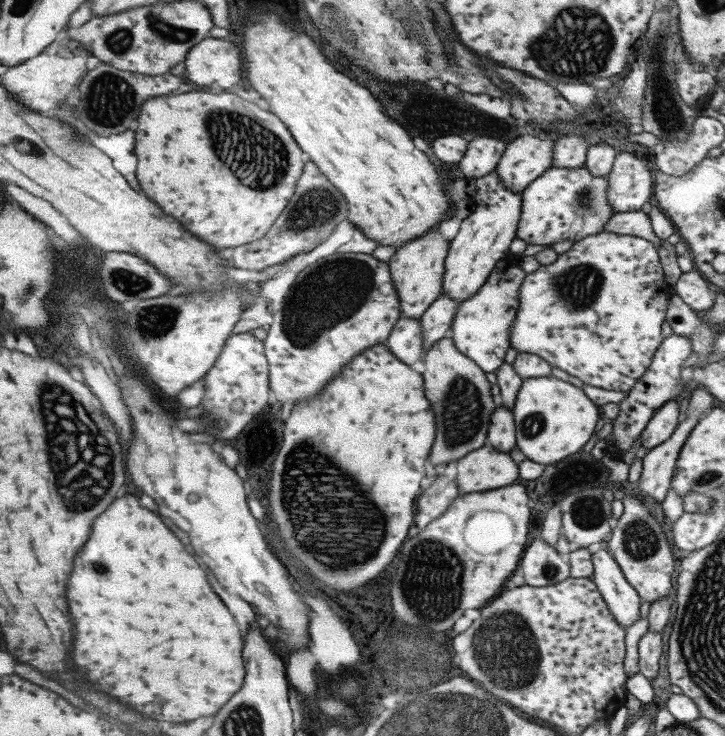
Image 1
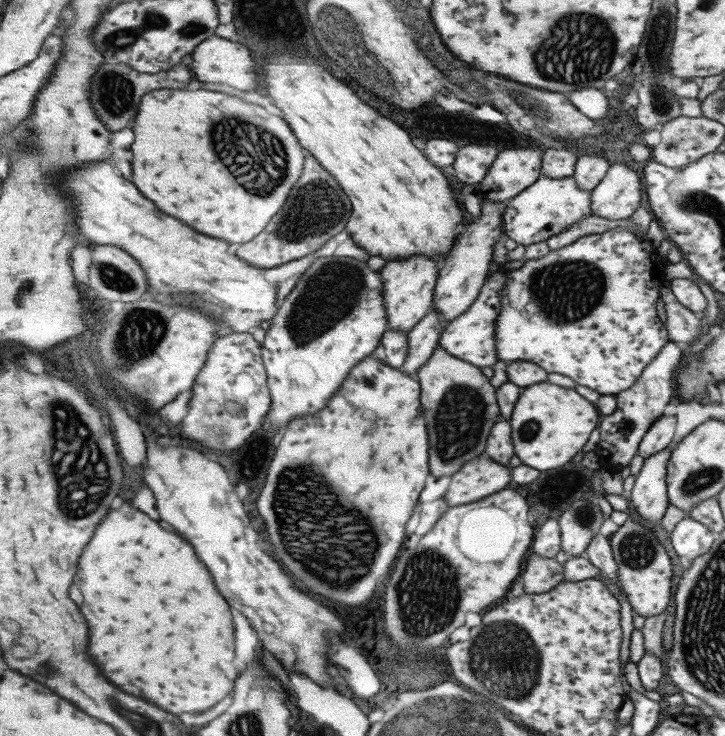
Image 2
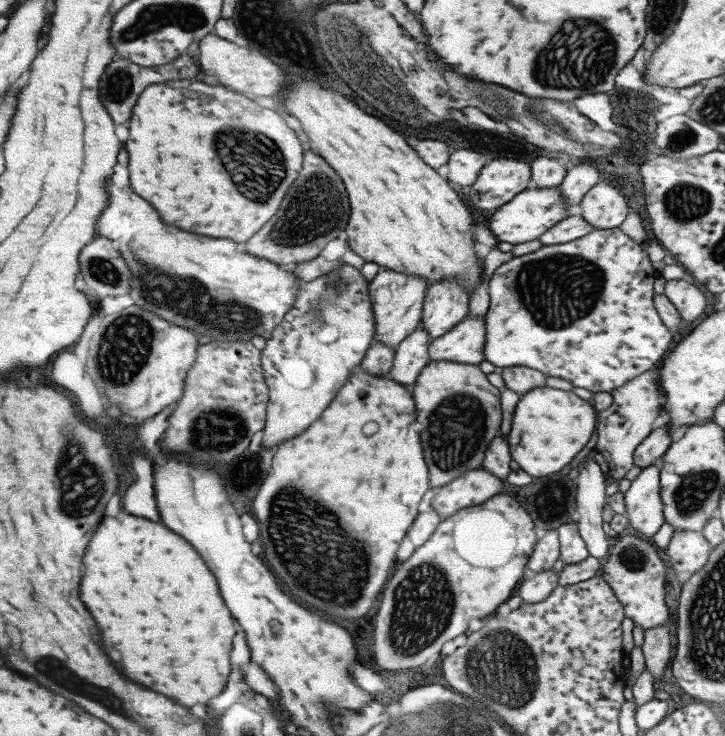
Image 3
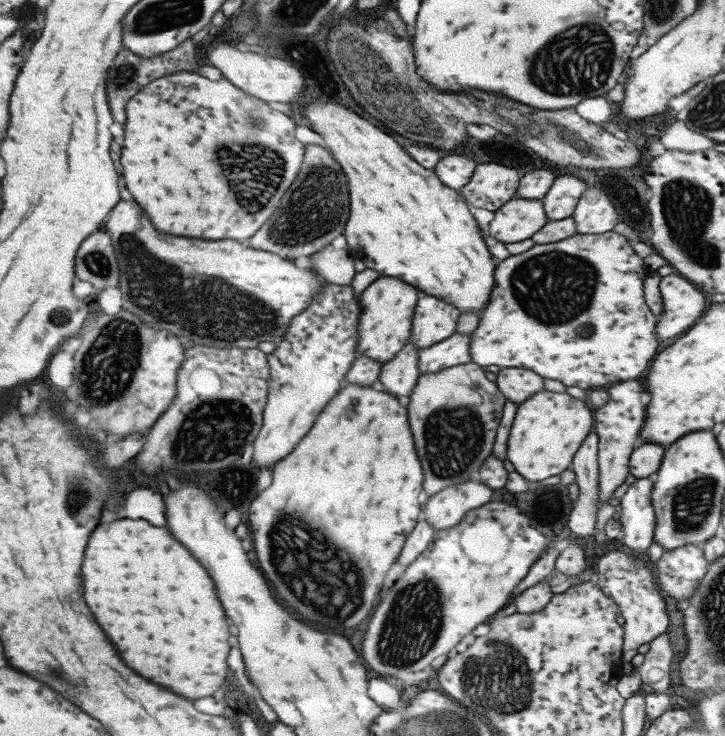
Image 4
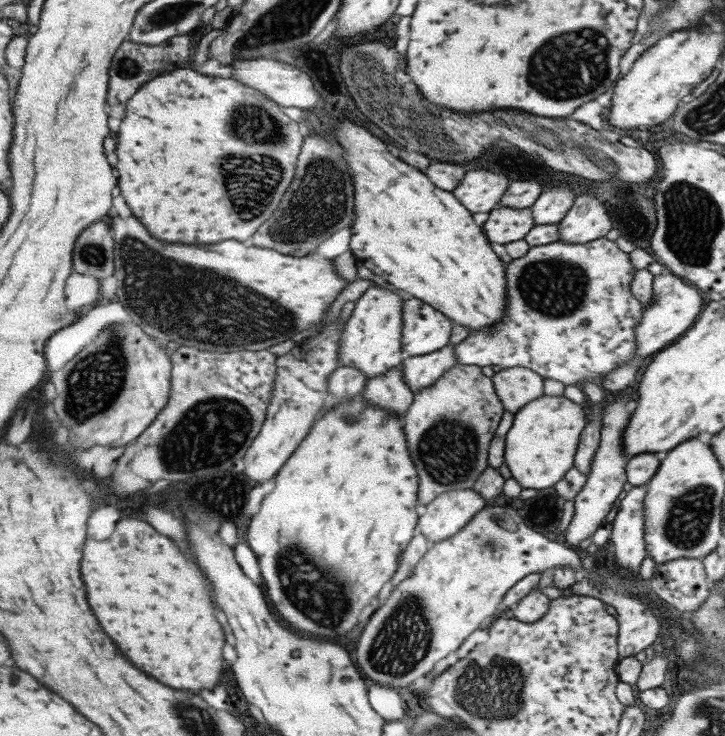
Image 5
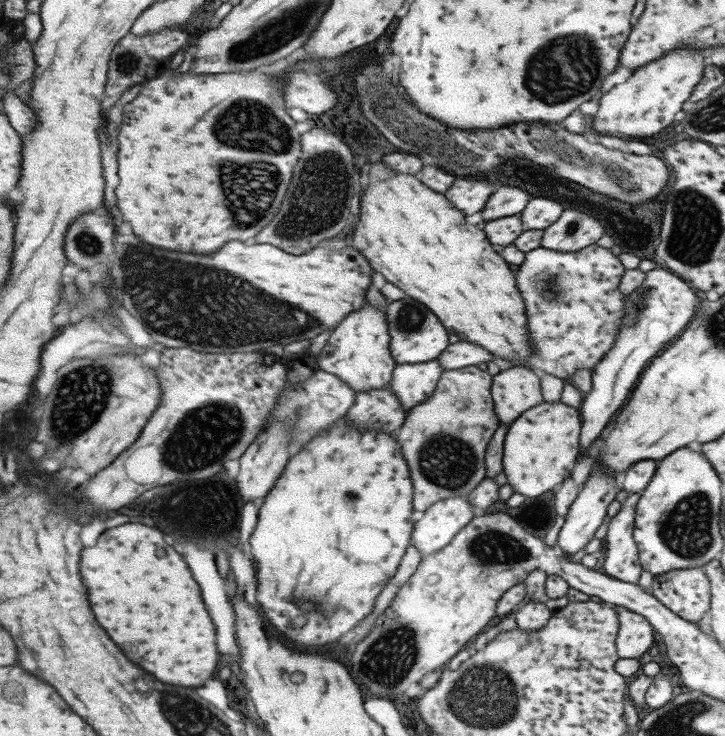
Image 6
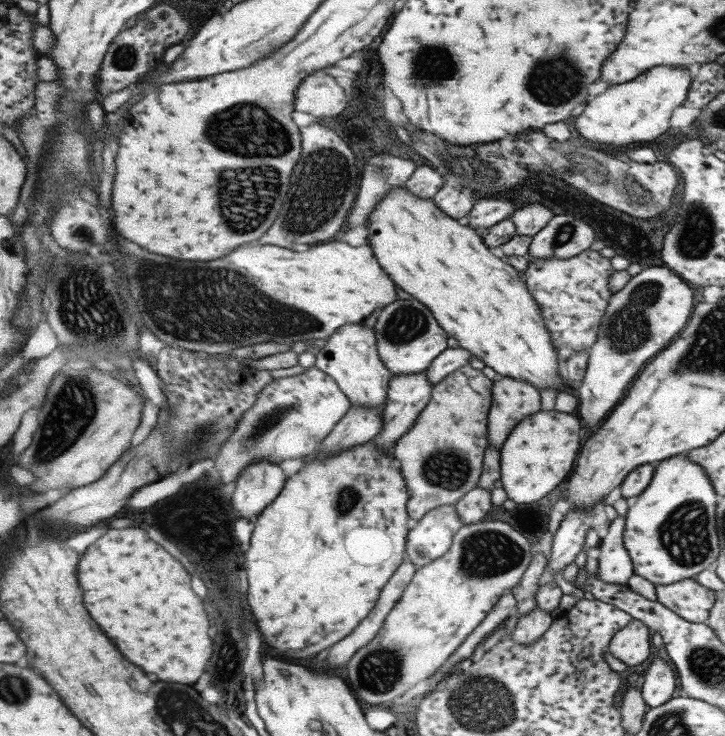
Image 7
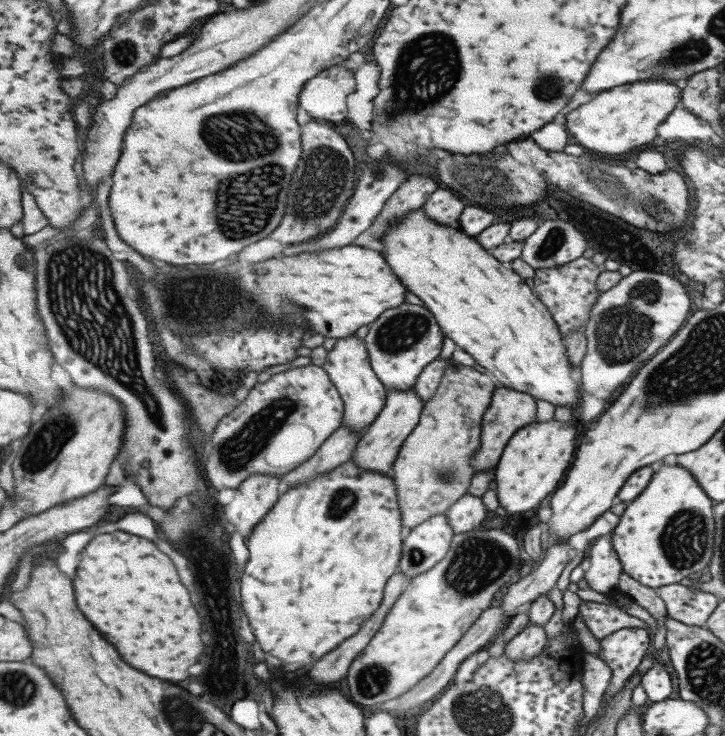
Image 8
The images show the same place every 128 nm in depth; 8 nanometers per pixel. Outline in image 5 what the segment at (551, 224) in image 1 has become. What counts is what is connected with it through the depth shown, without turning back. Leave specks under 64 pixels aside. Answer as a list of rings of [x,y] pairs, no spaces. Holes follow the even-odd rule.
[[[497,207],[489,213],[484,230],[490,242],[509,244],[523,240],[536,226],[533,209]]]

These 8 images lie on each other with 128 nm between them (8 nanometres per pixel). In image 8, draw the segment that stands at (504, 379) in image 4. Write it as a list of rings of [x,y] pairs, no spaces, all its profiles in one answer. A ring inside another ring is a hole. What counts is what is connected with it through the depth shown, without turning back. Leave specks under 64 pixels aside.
[[[507,387],[497,388],[492,399],[492,405],[484,416],[481,448],[476,452],[476,456],[472,460],[472,465],[476,468],[476,471],[496,468],[505,452],[505,448],[512,440],[512,436],[515,436],[517,431],[523,429],[524,426],[532,425],[537,420],[538,400],[531,394],[511,390],[511,388]]]

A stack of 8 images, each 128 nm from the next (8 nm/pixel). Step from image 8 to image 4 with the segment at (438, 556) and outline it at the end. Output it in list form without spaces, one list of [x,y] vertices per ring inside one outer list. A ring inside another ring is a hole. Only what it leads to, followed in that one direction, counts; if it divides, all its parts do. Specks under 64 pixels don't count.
[[[463,481],[448,486],[427,501],[425,518],[439,530],[460,524],[466,514],[491,502],[495,489],[482,481]]]

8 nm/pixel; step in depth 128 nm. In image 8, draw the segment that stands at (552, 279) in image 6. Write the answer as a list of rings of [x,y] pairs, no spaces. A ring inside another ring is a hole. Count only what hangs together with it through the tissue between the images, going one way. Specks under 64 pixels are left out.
[[[582,257],[559,268],[545,268],[545,270],[536,270],[536,272],[535,278],[530,283],[535,294],[548,306],[565,340],[574,330],[586,331],[592,310],[601,295],[597,288],[597,281],[605,272],[604,268],[597,266],[591,258]]]

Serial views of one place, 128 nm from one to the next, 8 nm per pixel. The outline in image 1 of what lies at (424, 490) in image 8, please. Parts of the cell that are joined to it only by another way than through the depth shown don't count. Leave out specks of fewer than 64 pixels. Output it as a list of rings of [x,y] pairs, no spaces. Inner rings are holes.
[[[451,334],[426,351],[424,364],[425,392],[433,406],[437,406],[437,422],[441,422],[441,430],[437,430],[437,446],[433,448],[435,452],[431,458],[437,466],[445,462],[459,462],[459,458],[486,444],[492,414],[497,408],[491,396],[491,382],[487,380],[485,371],[458,349]]]

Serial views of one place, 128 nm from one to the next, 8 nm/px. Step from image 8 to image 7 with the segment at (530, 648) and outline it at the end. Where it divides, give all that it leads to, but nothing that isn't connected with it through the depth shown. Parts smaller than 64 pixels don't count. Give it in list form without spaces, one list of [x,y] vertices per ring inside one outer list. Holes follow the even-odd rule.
[[[537,607],[529,614],[524,614],[519,618],[511,633],[511,638],[517,641],[518,644],[530,645],[540,639],[551,628],[554,619],[550,612]]]

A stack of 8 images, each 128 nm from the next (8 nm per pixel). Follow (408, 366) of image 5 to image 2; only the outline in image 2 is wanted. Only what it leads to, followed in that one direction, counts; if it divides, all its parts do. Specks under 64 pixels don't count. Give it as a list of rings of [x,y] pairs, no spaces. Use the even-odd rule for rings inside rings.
[[[501,265],[499,271],[494,272],[488,278],[484,289],[481,290],[480,296],[469,307],[469,310],[463,313],[463,316],[455,318],[455,321],[447,324],[440,340],[440,346],[449,351],[449,354],[465,359],[467,362],[481,368],[495,366],[497,361],[500,360],[498,346],[496,345],[496,328],[499,314],[504,310],[501,291],[507,285],[508,272],[507,268]]]

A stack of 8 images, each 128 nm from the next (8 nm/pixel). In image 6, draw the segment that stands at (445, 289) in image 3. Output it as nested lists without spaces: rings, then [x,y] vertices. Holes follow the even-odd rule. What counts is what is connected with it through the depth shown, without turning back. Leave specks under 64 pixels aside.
[[[406,295],[400,300],[389,302],[387,306],[387,322],[392,334],[392,353],[398,364],[416,365],[439,359],[445,349],[451,345],[448,328],[443,326],[434,312],[416,298]]]

